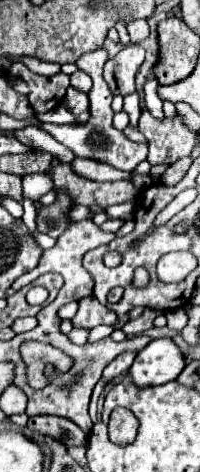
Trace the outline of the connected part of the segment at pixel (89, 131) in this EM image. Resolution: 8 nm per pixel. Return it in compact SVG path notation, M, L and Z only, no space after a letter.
M103 49L85 53L77 59L77 67L83 69L91 79L93 79L93 87L89 91L89 121L81 123L81 125L55 125L55 123L43 123L41 129L49 131L59 143L63 143L67 149L71 149L75 153L75 157L85 157L85 159L95 159L101 163L107 163L115 169L121 171L133 171L145 157L147 157L147 145L139 145L133 143L131 139L125 137L123 131L113 127L113 109L111 109L111 91L103 79L103 65L107 61L107 53Z

